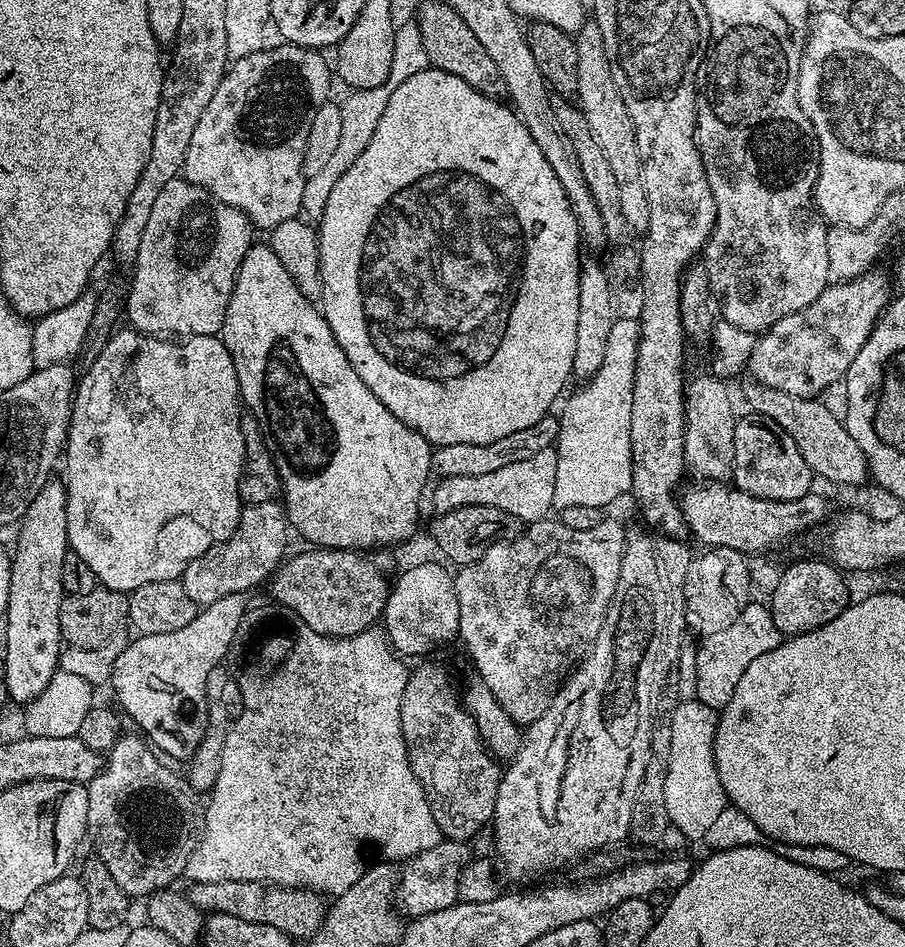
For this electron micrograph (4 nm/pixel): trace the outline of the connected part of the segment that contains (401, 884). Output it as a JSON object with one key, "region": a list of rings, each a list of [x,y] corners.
{"region":[[[441,839],[430,850],[413,856],[397,875],[397,888],[394,897],[399,911],[410,918],[437,913],[448,909],[459,901],[459,882],[462,872],[472,859],[470,847],[465,841]]]}

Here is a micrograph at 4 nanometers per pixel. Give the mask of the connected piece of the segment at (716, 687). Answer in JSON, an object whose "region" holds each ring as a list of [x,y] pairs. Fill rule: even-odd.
{"region":[[[749,602],[741,613],[726,630],[721,630],[716,634],[710,634],[703,637],[699,641],[697,650],[697,692],[695,699],[706,702],[706,706],[722,710],[730,702],[730,698],[734,698],[734,690],[738,686],[738,682],[742,679],[742,674],[746,674],[746,666],[750,666],[750,662],[754,662],[754,658],[758,658],[762,654],[766,654],[770,650],[778,647],[782,639],[782,634],[778,630],[778,626],[774,626],[774,618],[772,617],[771,607],[767,603],[756,604]]]}

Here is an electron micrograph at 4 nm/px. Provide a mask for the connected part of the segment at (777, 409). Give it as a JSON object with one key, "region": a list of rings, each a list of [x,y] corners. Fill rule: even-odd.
{"region":[[[748,382],[744,392],[748,395],[748,400],[752,403],[751,411],[757,416],[765,416],[774,422],[778,422],[778,426],[782,426],[782,430],[786,430],[786,434],[790,434],[790,438],[794,438],[794,446],[798,446],[798,450],[802,450],[802,458],[806,458],[806,466],[819,479],[828,481],[832,486],[843,485],[861,485],[869,479],[868,459],[862,454],[862,450],[858,450],[858,442],[854,442],[854,438],[850,438],[848,427],[844,425],[843,419],[839,415],[836,416],[823,404],[820,398],[798,398],[794,394],[782,394],[782,390],[774,390],[765,384]]]}

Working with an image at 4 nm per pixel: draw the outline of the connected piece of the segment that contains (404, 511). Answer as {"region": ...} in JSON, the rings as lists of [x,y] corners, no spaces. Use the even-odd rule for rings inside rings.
{"region":[[[253,243],[249,248],[246,258],[242,258],[242,266],[236,275],[236,285],[232,291],[232,297],[226,310],[224,324],[219,330],[226,350],[234,362],[234,370],[238,374],[238,386],[240,387],[240,399],[246,405],[247,411],[255,416],[260,428],[264,432],[264,439],[268,441],[268,450],[272,453],[276,469],[280,475],[280,487],[282,489],[282,507],[288,514],[289,525],[300,536],[305,536],[309,545],[317,548],[350,548],[353,550],[376,550],[381,546],[392,546],[399,540],[404,540],[416,528],[420,520],[420,495],[429,487],[428,475],[433,475],[432,453],[433,445],[428,443],[422,434],[418,434],[410,426],[398,422],[374,394],[370,394],[370,386],[354,374],[354,366],[350,366],[350,358],[342,354],[342,346],[334,338],[330,326],[326,322],[323,311],[313,301],[308,300],[302,294],[302,290],[286,274],[286,266],[282,266],[278,254],[267,243]]]}

